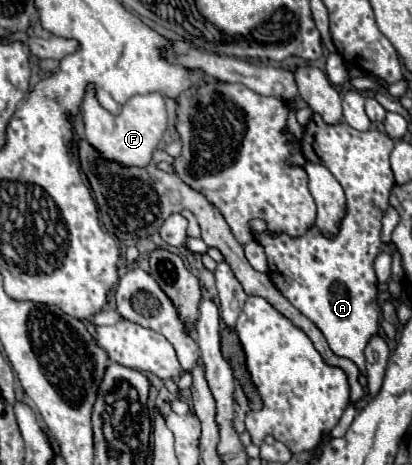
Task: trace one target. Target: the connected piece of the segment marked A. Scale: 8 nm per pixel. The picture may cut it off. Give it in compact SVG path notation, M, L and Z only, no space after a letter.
M318 114L310 118L310 122L304 128L302 136L302 154L306 158L306 146L312 146L314 154L318 156L320 164L332 172L332 176L342 184L344 194L346 194L346 214L338 226L336 238L330 236L326 238L316 226L308 228L308 232L300 238L290 238L288 234L280 232L272 236L268 232L268 224L260 218L250 220L250 232L254 240L264 248L266 258L268 258L268 274L274 286L306 316L310 318L326 336L330 348L338 356L346 356L354 360L364 372L364 348L368 340L378 332L378 316L380 316L380 306L378 306L378 280L374 274L374 258L382 252L384 244L380 240L380 230L382 230L382 216L388 208L388 196L394 186L394 176L390 172L390 152L394 148L394 140L386 132L378 130L354 130L352 126L338 124L330 126L326 124Z

